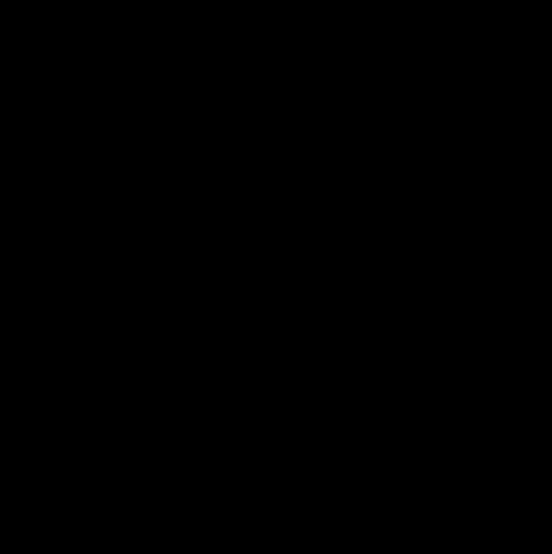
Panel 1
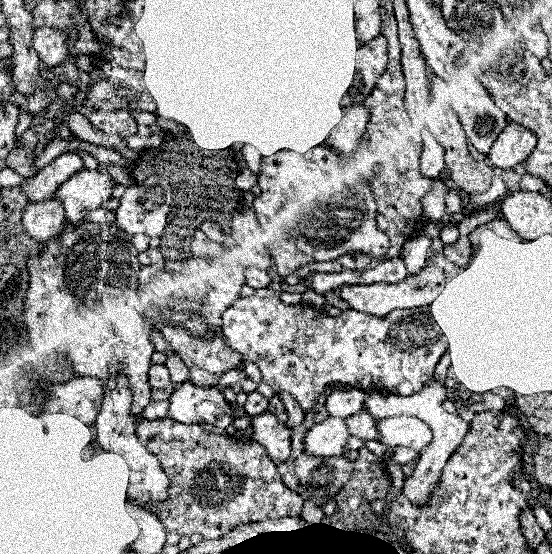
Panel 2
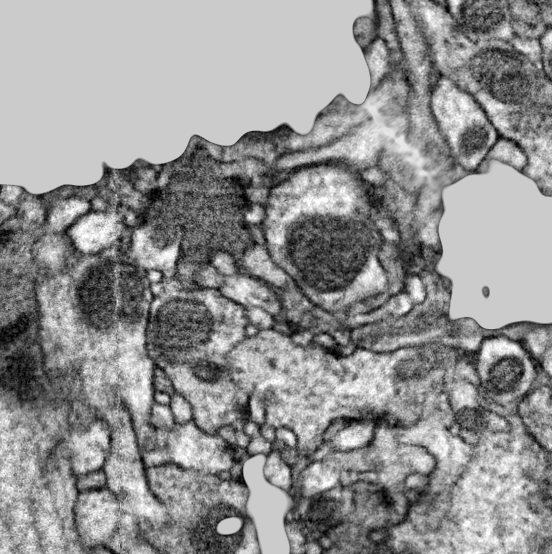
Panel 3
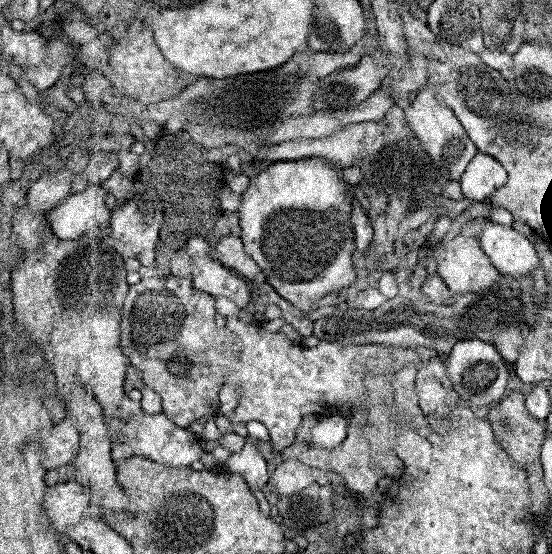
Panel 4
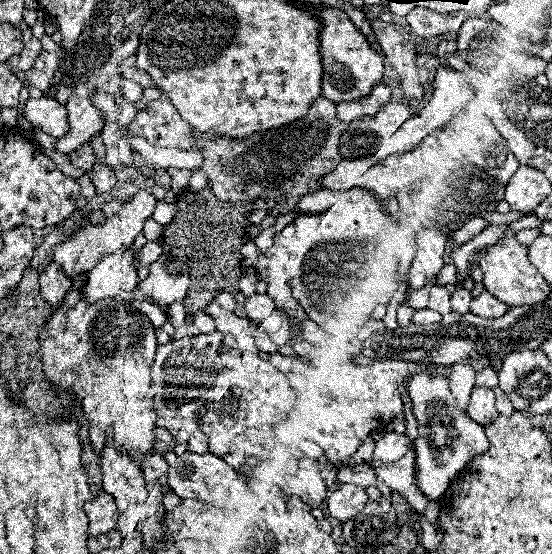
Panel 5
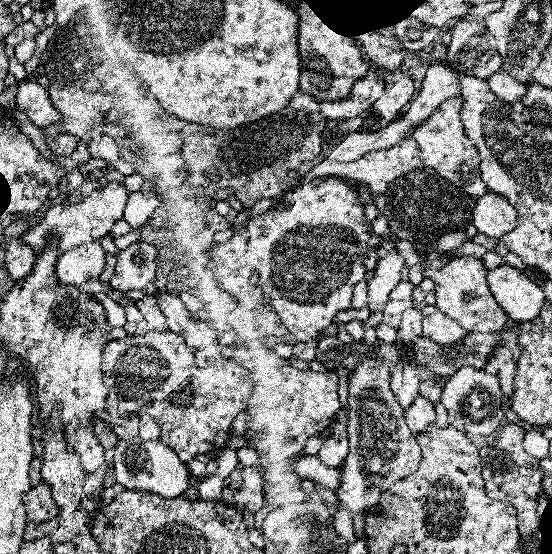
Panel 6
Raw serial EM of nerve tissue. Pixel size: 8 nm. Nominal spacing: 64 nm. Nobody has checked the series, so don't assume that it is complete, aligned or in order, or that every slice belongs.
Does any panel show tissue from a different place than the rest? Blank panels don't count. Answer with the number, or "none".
none

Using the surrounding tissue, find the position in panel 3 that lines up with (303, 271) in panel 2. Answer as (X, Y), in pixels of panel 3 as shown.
(310, 312)

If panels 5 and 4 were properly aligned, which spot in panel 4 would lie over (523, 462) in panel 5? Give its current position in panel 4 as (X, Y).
(465, 451)

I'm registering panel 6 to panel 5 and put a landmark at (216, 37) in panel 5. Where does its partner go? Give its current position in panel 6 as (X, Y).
(203, 24)

